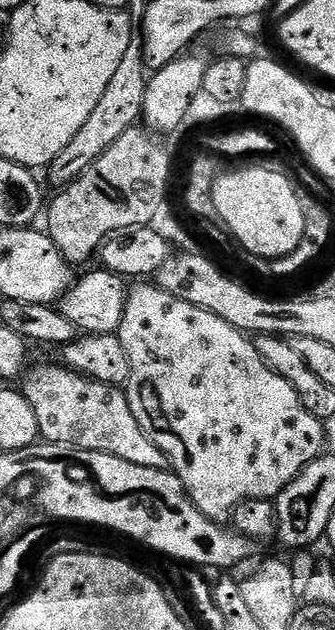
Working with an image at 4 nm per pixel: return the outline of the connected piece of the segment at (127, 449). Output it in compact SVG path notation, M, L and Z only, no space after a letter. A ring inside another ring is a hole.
M40 364L37 368L29 367L26 375L23 377L22 391L25 398L30 402L30 406L34 406L34 414L38 417L38 430L41 437L49 444L71 444L82 450L94 450L95 452L105 452L106 454L114 454L114 458L122 458L126 462L134 462L134 466L146 466L147 468L168 468L168 459L166 454L162 454L162 450L158 450L158 446L154 446L154 442L150 442L150 438L146 438L146 434L142 430L142 426L138 426L138 418L134 418L134 410L130 410L130 402L127 395L119 387L111 384L103 384L92 379L91 376L85 376L82 372L75 370L67 370L63 372L60 368L51 368L48 364Z

